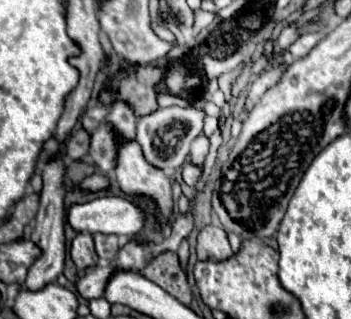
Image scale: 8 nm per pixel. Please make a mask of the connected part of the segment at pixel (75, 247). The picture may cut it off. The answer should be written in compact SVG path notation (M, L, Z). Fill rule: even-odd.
M78 233L70 245L70 255L72 261L78 269L88 269L94 267L98 261L98 255L94 251L94 239L90 233Z

